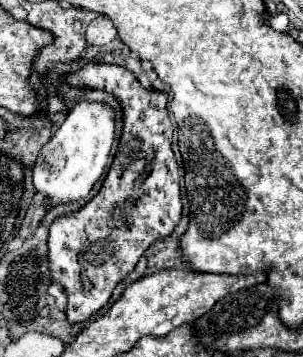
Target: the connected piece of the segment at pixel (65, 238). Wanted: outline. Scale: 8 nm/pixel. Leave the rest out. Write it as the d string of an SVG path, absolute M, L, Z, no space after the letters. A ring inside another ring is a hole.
M88 63L80 71L66 73L64 81L72 87L86 87L86 89L102 89L116 97L116 101L122 107L122 137L118 145L118 155L112 161L112 167L102 183L100 193L88 201L84 209L78 213L60 217L50 227L48 237L48 267L52 271L52 283L62 285L62 289L68 295L68 307L66 317L70 323L82 323L88 321L98 309L102 309L116 283L130 275L138 263L138 259L144 255L144 251L158 239L168 237L174 227L180 221L182 203L180 203L180 175L178 175L178 163L174 159L172 150L173 124L166 113L166 93L156 89L144 89L140 81L120 65L108 65L108 63Z

